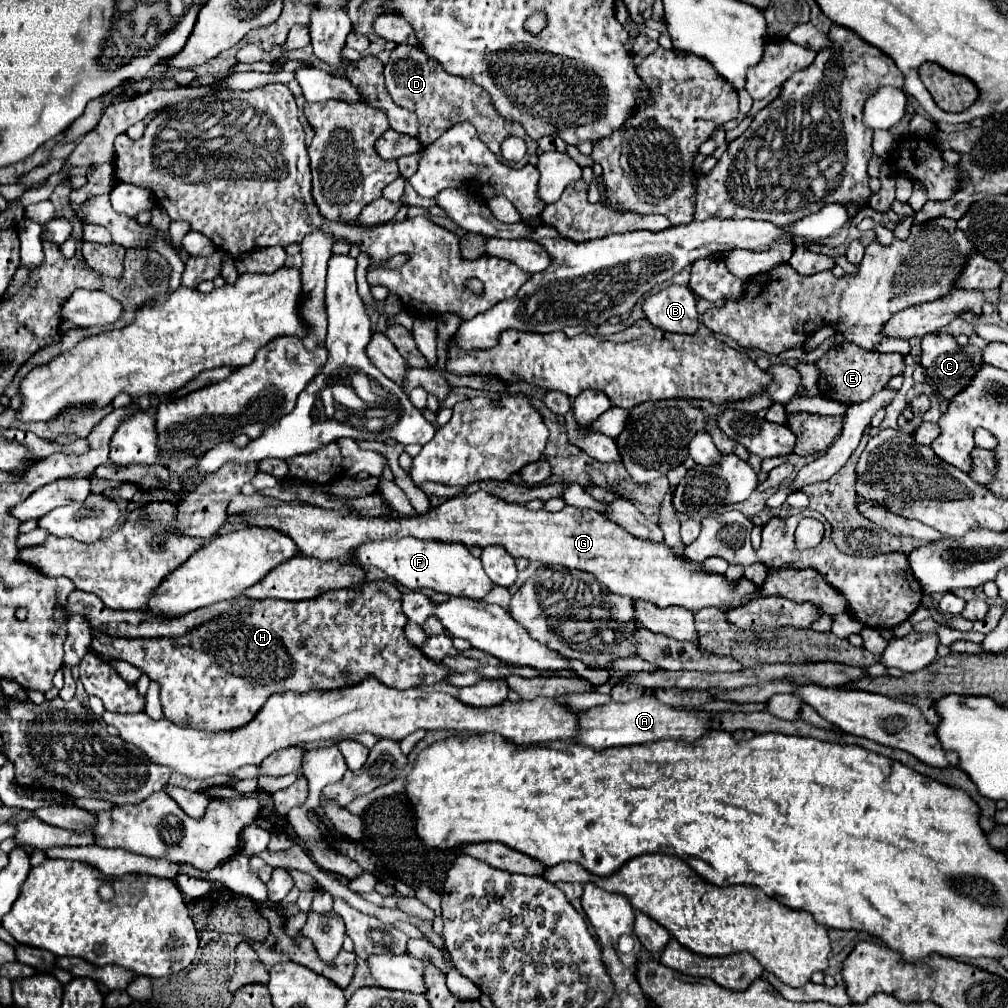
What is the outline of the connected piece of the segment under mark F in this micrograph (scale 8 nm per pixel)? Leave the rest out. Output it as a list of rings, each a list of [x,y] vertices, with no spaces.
[[[408,536],[406,542],[364,542],[356,548],[354,562],[384,570],[392,580],[400,582],[408,590],[430,588],[450,596],[482,600],[492,588],[492,580],[488,580],[482,562],[460,542],[436,542],[412,536]]]

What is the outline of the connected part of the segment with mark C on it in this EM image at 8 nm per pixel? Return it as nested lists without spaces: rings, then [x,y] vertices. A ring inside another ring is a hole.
[[[936,332],[936,334],[928,334],[922,338],[922,360],[920,362],[922,362],[928,378],[938,388],[940,396],[950,400],[960,390],[964,390],[968,386],[968,382],[972,380],[972,376],[978,372],[978,364],[982,364],[982,354],[974,346],[966,346],[966,348],[958,346],[956,340],[946,332]]]

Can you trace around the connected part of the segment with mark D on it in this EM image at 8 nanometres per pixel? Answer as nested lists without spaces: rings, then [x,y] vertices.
[[[398,44],[390,54],[390,60],[384,68],[384,76],[386,76],[386,90],[392,96],[394,104],[402,106],[402,108],[406,108],[406,110],[410,110],[418,116],[418,122],[420,122],[418,138],[424,146],[438,140],[454,124],[470,122],[476,128],[480,140],[484,140],[486,146],[498,158],[502,158],[500,144],[502,144],[504,138],[508,138],[508,136],[522,138],[528,144],[528,152],[516,164],[518,168],[526,166],[528,158],[538,152],[538,144],[524,132],[524,128],[518,122],[510,122],[510,120],[504,120],[502,116],[498,116],[498,112],[492,106],[490,96],[480,86],[476,86],[470,80],[448,74],[436,60],[430,60],[418,46]]]

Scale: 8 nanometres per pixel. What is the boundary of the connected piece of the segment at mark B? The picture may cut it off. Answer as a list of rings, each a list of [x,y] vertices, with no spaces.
[[[668,286],[644,300],[646,318],[664,332],[694,334],[698,330],[696,298],[686,286]]]

